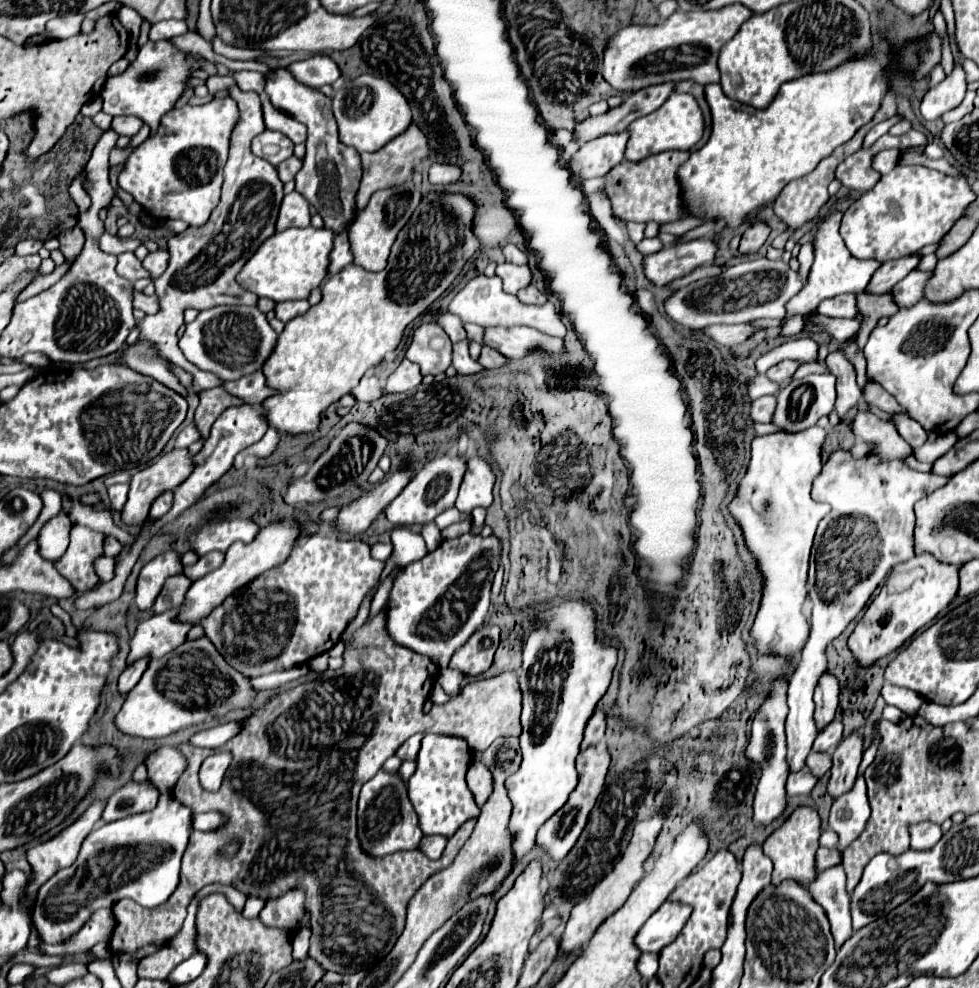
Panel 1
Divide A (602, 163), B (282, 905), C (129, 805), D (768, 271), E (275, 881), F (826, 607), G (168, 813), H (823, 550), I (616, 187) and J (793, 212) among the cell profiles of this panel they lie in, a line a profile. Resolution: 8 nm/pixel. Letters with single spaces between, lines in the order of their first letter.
A
B
C
D
E
F H
G
I
J

